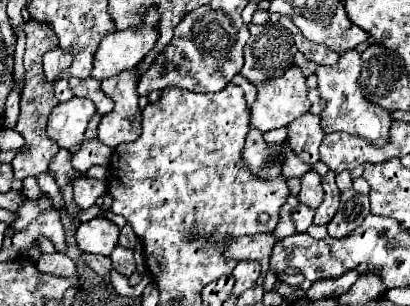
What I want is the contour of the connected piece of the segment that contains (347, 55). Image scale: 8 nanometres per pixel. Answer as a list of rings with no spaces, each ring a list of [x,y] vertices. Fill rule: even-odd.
[[[346,50],[340,54],[340,64],[336,66],[318,66],[318,90],[320,96],[326,100],[326,108],[320,112],[320,126],[328,132],[350,132],[366,138],[372,144],[388,144],[390,140],[390,126],[392,118],[390,112],[384,112],[384,108],[370,104],[358,86],[362,60],[356,50]]]

